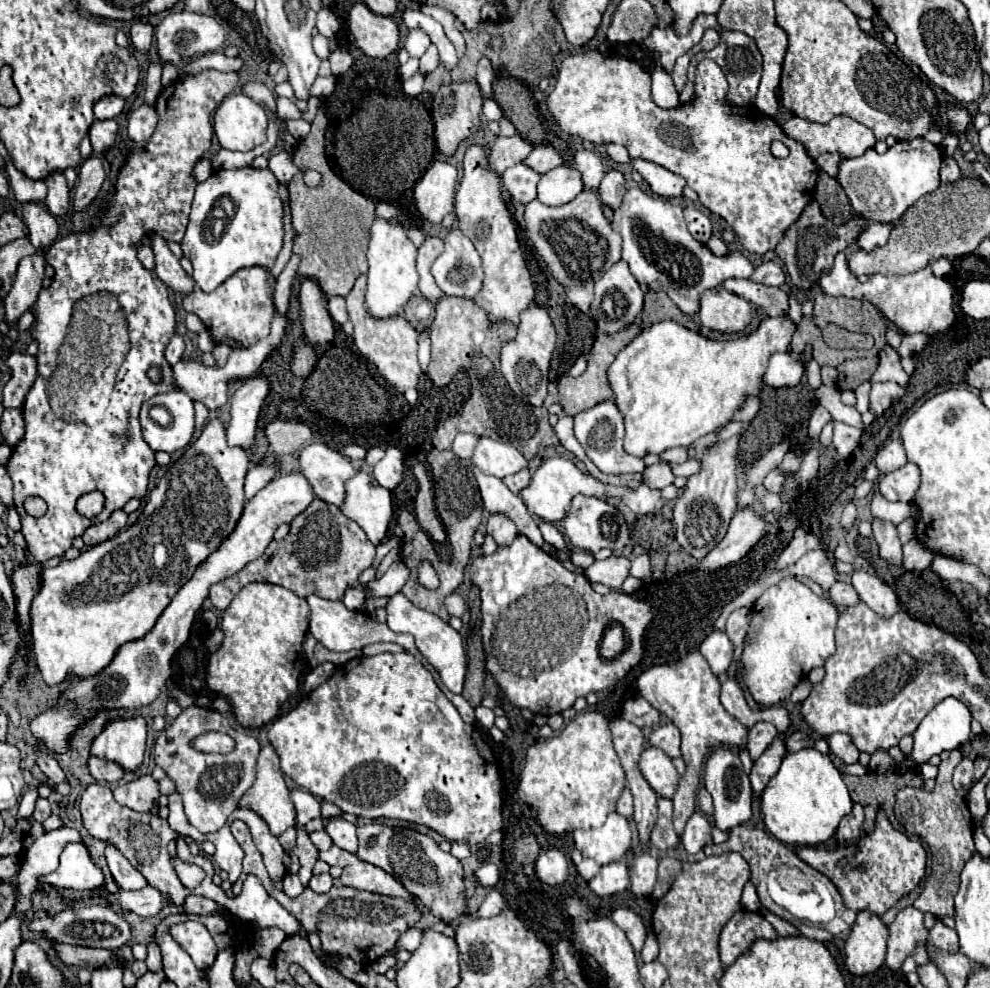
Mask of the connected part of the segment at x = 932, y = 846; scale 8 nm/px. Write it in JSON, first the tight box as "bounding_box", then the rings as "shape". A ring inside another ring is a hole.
{"bounding_box":[895,750,973,916],"shape":[[[953,750],[947,760],[943,760],[937,768],[937,784],[931,792],[917,788],[903,788],[897,792],[895,816],[897,820],[913,834],[921,836],[931,852],[931,874],[923,882],[923,890],[913,906],[921,912],[931,912],[933,916],[953,916],[953,898],[957,894],[957,878],[965,866],[965,862],[973,856],[973,826],[971,814],[965,798],[957,794],[951,784],[951,776],[955,766],[961,762],[961,752]]]}

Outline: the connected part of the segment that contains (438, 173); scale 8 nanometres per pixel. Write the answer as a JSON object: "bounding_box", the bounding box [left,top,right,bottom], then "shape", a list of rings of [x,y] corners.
{"bounding_box":[413,160,455,224],"shape":[[[435,160],[413,188],[413,200],[419,214],[433,224],[441,224],[441,220],[455,210],[455,184],[455,166],[443,160]]]}

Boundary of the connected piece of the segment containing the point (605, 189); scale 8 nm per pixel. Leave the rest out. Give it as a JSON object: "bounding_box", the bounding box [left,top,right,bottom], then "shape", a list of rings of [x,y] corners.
{"bounding_box":[597,170,625,210],"shape":[[[609,170],[605,174],[605,178],[601,180],[597,194],[599,194],[599,200],[603,206],[617,210],[617,206],[621,206],[623,194],[625,194],[625,176],[619,170]]]}

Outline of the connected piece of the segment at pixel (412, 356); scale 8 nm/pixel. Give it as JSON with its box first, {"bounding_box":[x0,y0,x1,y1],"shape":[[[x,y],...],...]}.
{"bounding_box":[345,276,419,394],"shape":[[[359,276],[353,290],[345,296],[349,320],[353,322],[353,342],[357,350],[377,368],[377,372],[399,392],[403,394],[409,388],[417,388],[419,382],[419,362],[417,362],[417,330],[405,318],[389,318],[389,322],[373,322],[365,314],[365,276]]]}

